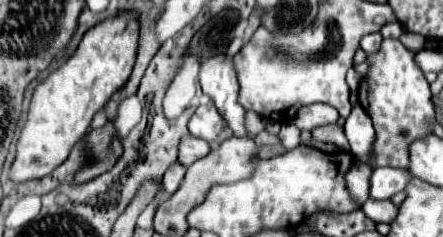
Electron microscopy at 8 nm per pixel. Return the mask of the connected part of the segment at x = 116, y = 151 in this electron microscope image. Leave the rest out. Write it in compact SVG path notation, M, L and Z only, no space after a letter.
M107 122L103 128L91 130L87 134L87 150L93 156L93 164L73 176L75 184L87 182L87 180L111 170L113 164L117 162L117 158L121 156L123 146L121 146L121 138L117 134L115 122Z

